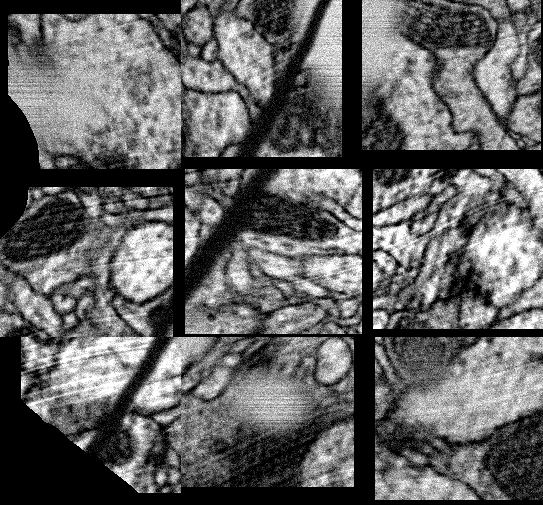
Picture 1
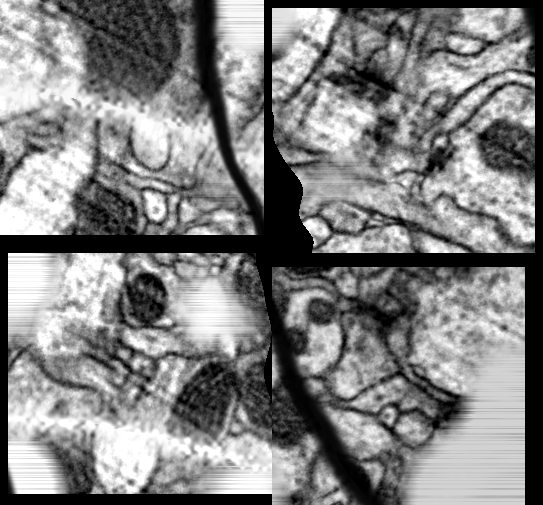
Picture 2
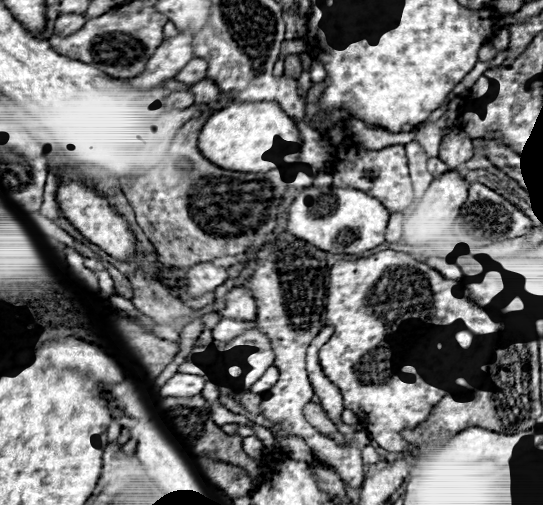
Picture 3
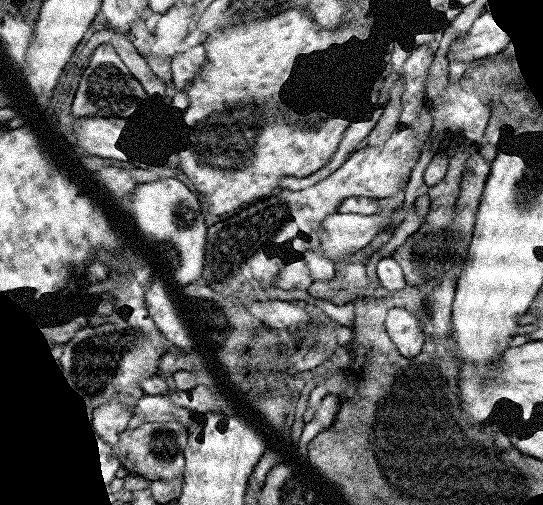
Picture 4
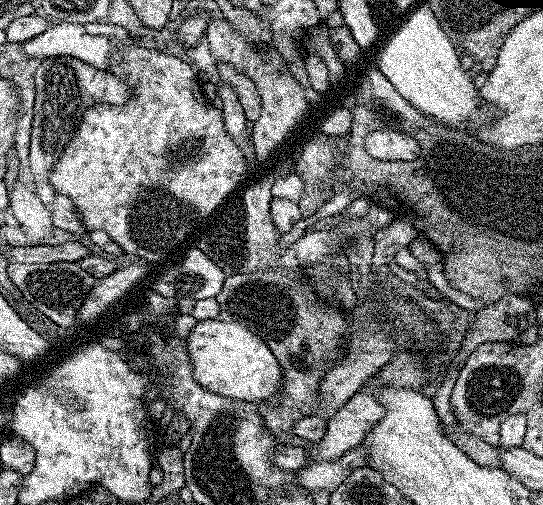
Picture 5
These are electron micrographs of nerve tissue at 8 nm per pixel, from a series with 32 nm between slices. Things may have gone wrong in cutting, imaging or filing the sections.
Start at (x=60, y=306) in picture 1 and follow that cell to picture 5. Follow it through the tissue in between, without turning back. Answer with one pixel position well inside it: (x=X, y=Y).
(x=288, y=458)

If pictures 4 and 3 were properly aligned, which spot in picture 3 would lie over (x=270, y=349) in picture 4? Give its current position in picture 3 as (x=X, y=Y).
(x=169, y=257)

